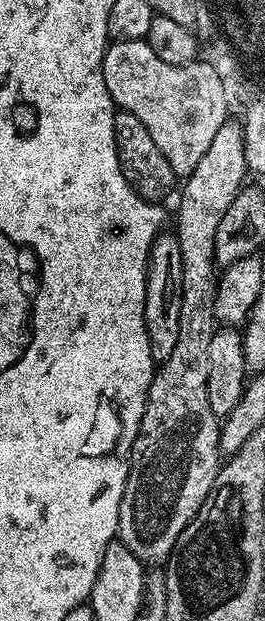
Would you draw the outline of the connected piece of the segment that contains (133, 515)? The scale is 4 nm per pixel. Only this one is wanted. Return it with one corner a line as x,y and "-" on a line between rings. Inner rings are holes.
228,120
221,128
221,132
217,132
217,136
213,140
213,144
209,146
209,152
205,154
201,160
201,164
197,166
194,173
188,175
183,186
183,195
179,198
179,211
175,214
175,226
173,232
177,236
177,240
181,244
181,332
177,332
177,344
173,347
173,352
164,362
158,363
155,375
151,381
151,387
147,393
147,403
145,404
145,412
139,421
139,431
131,445
131,457
127,468
127,483
125,484
125,492
121,496
121,504
119,505
119,528
117,531
118,541
125,544
125,548
129,548
129,552
137,555
140,561
149,563
159,562
166,563
174,550
177,540
181,536
181,532
193,520
193,516
201,508
201,504
209,496
209,492
213,488
213,480
219,475
219,467
221,465
221,451
219,449
219,433
221,427
220,415
213,412
213,408
209,408
209,340
213,340
213,332
217,329
217,319
215,316
215,301
217,300
217,288
219,287
219,274
217,273
217,263
215,260
215,241
217,240
217,228
221,225
222,217
229,212
229,206
233,204
233,200
239,194
245,185
245,177
249,174
246,160
246,144
244,142
245,130
241,125
238,126
235,120

